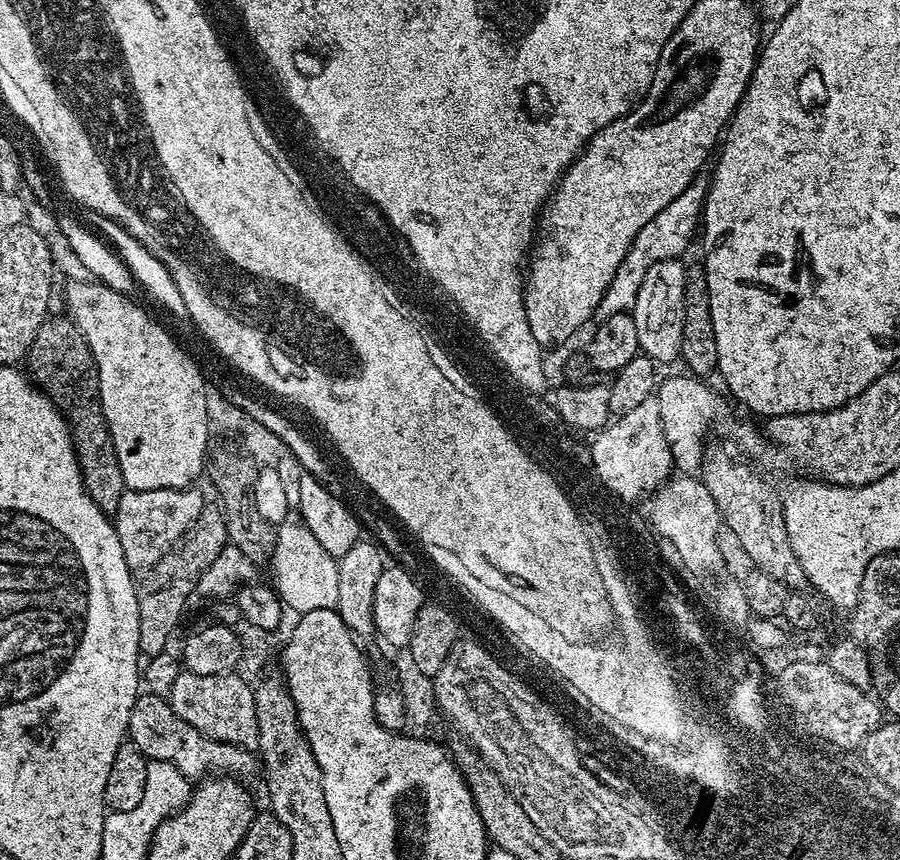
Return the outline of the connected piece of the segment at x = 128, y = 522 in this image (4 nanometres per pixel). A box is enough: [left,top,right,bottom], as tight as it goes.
[114,487,205,574]

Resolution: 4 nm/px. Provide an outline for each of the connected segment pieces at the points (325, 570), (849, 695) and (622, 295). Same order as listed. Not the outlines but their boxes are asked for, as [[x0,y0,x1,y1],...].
[[270,518,338,614],[776,660,882,749],[595,174,710,318]]

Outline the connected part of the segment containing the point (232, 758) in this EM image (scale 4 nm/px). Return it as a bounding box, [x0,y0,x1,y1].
[127,696,258,782]

